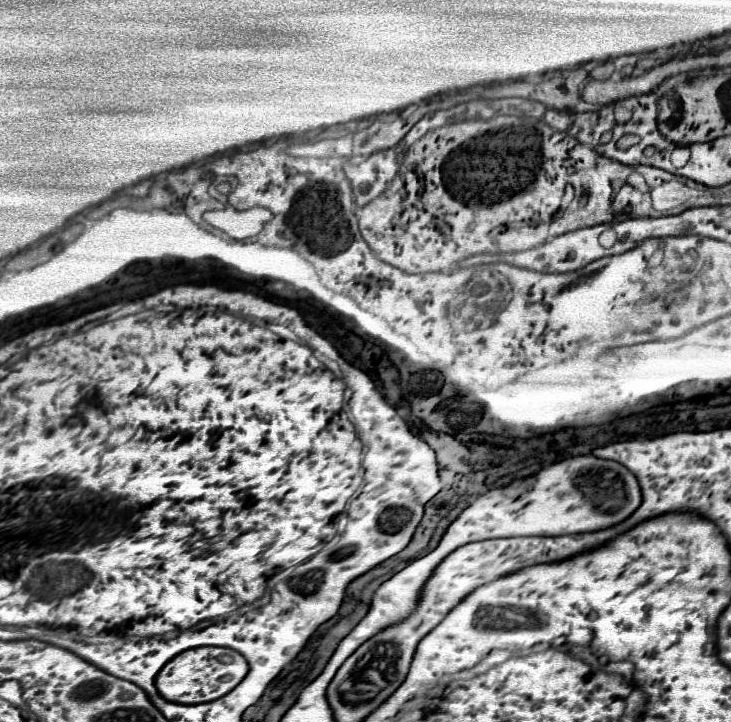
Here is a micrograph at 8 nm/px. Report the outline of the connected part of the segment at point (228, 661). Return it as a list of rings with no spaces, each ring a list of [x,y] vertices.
[[[196,647],[168,661],[156,677],[156,687],[164,699],[174,703],[208,703],[230,693],[246,677],[246,673],[248,663],[238,651],[226,647]]]

